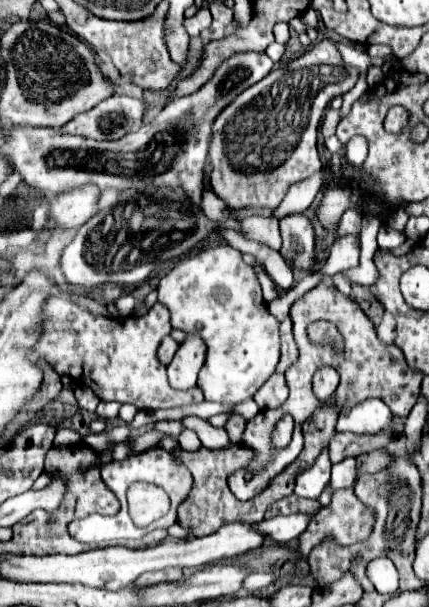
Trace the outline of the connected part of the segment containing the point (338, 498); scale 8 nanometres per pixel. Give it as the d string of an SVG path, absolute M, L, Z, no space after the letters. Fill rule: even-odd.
M353 488L336 490L331 494L331 504L325 506L317 516L311 518L307 530L299 536L299 546L297 552L307 558L309 552L319 546L323 540L333 538L335 544L339 546L353 546L357 542L363 542L369 538L374 525L374 512L363 504L357 496L355 496ZM363 513L365 517L363 517Z

